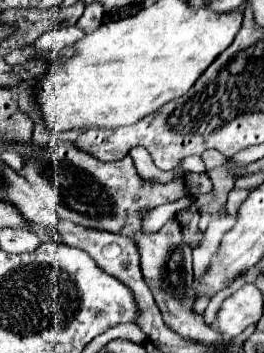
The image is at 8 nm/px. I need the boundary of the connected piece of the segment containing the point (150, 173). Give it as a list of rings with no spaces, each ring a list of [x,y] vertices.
[[[134,147],[129,155],[132,157],[135,168],[142,179],[156,179],[162,184],[173,180],[173,170],[164,172],[158,169],[144,147]]]

